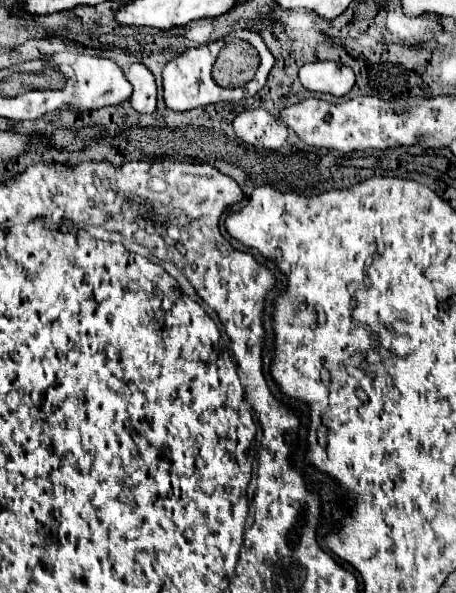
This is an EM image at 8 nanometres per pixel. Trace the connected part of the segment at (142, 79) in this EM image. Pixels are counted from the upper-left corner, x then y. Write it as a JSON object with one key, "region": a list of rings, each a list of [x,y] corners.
{"region":[[[137,62],[131,64],[131,70],[127,70],[127,80],[133,84],[133,96],[131,106],[141,114],[151,114],[157,108],[157,84],[153,72]]]}

